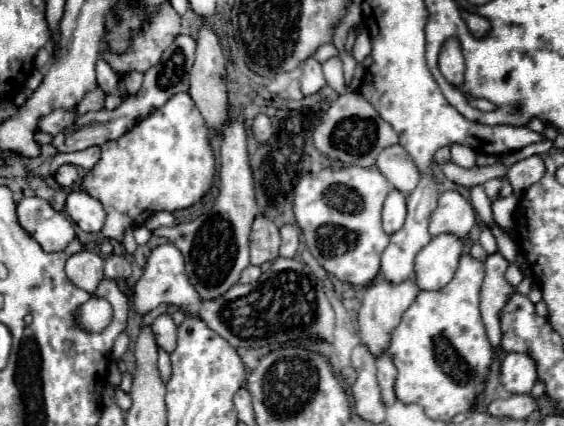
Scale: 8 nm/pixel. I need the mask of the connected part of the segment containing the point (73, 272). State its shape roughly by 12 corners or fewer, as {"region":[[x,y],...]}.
{"region":[[82,250],[68,258],[66,274],[94,294],[104,278],[104,258]]}

